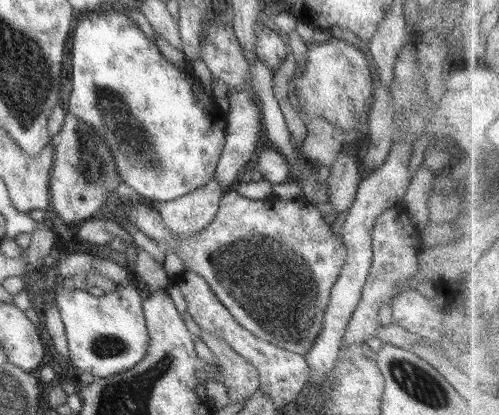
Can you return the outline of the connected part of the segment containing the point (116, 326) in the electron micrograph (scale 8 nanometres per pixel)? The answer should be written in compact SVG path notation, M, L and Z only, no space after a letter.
M128 280L118 283L114 292L103 296L94 296L82 289L60 290L56 302L68 339L69 358L80 374L107 378L130 370L148 355L150 338L142 296Z

